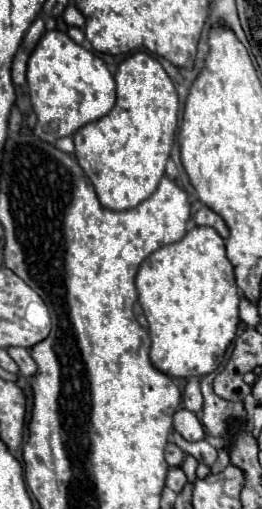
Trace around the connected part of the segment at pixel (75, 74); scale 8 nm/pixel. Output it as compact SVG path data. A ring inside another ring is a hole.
M47 31L39 41L27 63L27 83L33 111L37 113L35 135L47 143L73 135L87 121L97 121L116 102L115 79L105 63L61 31Z

